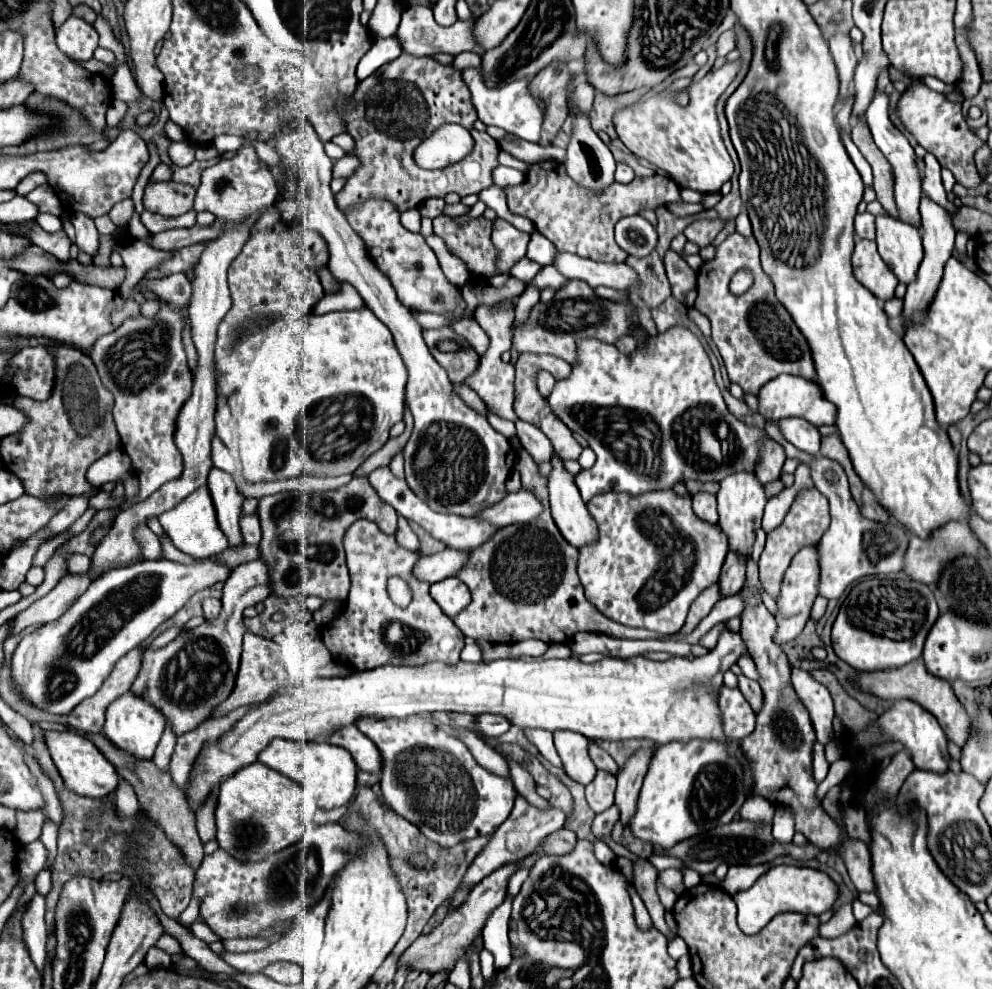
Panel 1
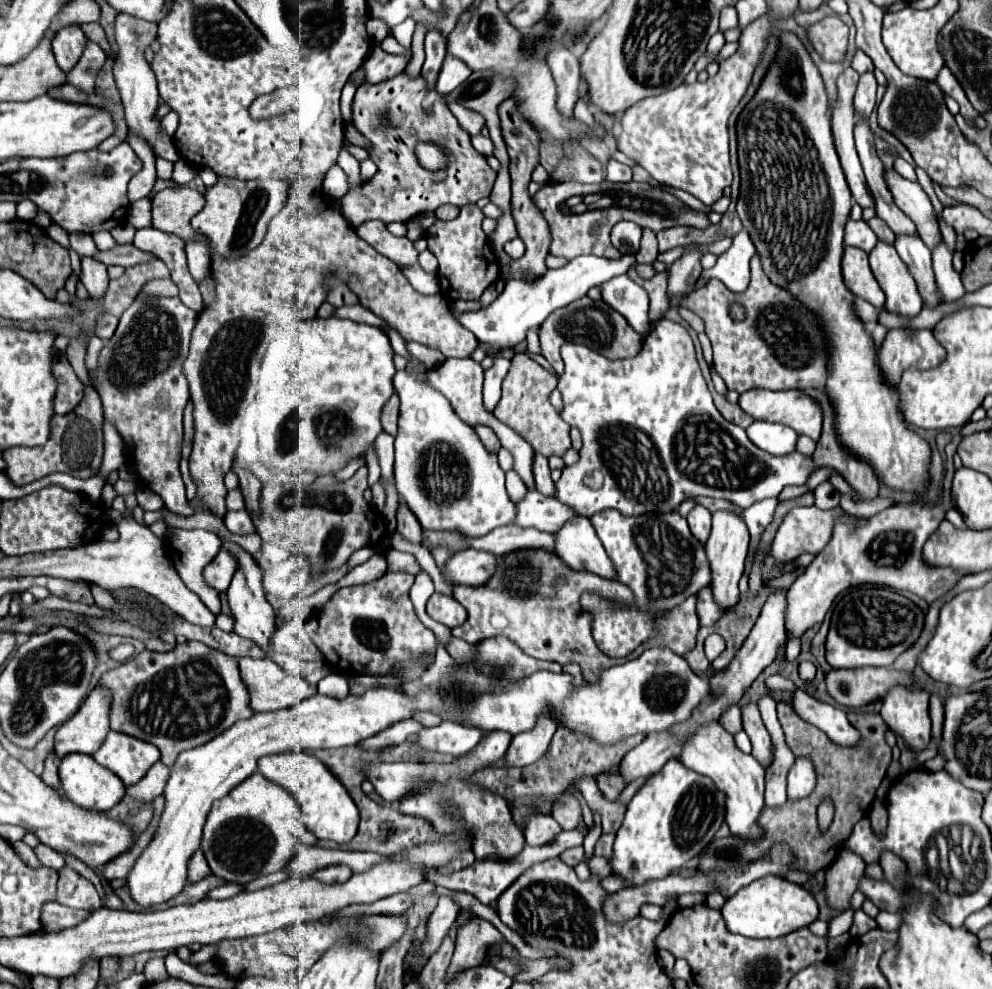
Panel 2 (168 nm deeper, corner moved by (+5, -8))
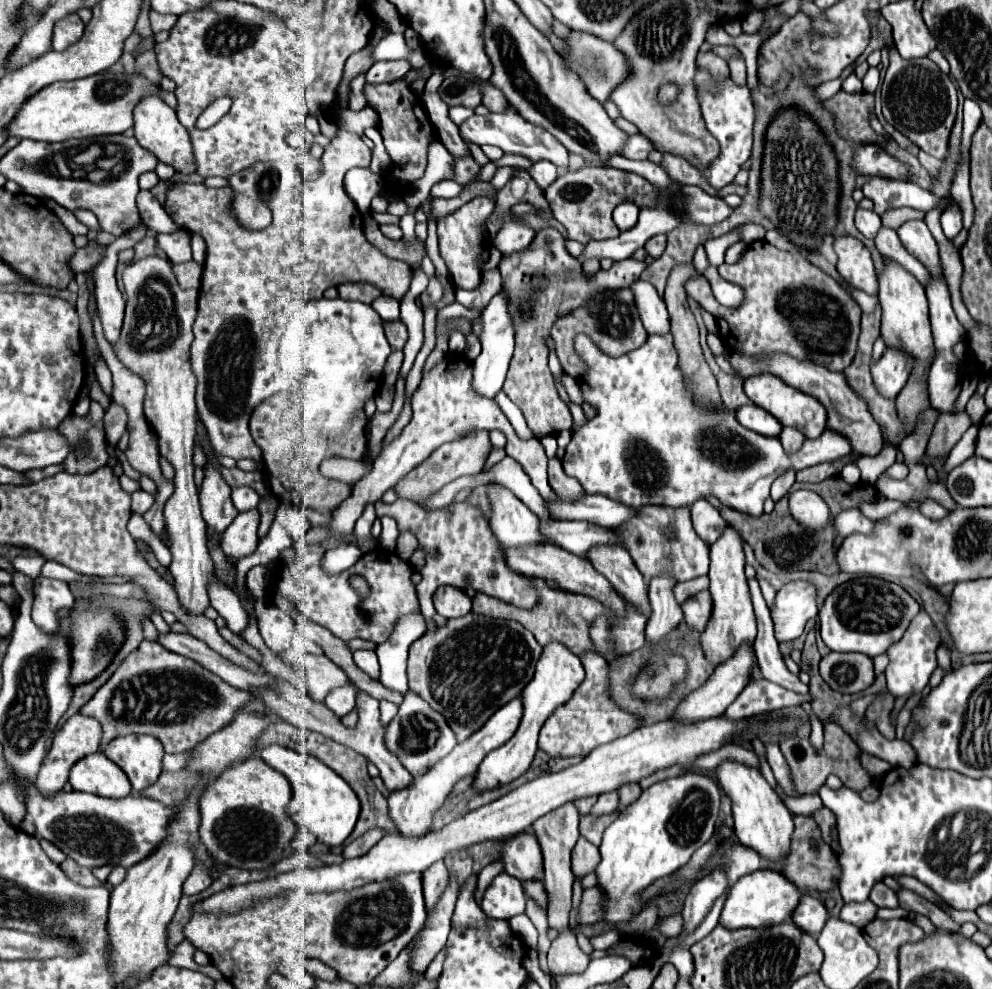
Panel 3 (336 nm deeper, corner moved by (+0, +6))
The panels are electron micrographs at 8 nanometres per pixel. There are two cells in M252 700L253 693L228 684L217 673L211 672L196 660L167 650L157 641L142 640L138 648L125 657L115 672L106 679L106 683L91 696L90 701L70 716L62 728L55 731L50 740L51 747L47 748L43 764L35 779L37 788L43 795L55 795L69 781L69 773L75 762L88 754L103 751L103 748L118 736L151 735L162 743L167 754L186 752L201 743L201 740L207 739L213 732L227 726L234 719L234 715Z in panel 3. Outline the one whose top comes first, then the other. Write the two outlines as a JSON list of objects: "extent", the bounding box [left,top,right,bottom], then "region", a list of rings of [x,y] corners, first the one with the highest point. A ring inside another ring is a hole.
[{"extent":[80,640,253,754],"region":[[[142,640],[138,648],[125,657],[115,672],[106,679],[106,683],[91,696],[90,701],[82,706],[80,712],[101,723],[99,751],[103,751],[103,748],[118,736],[151,735],[162,743],[165,753],[178,754],[186,752],[213,732],[227,726],[234,719],[234,715],[252,700],[253,693],[228,684],[217,673],[211,672],[196,660],[167,650],[157,641]]]},{"extent":[35,711,101,795],"region":[[[80,711],[73,714],[64,722],[64,726],[55,731],[50,741],[51,747],[47,748],[45,758],[37,774],[35,782],[37,788],[43,795],[55,795],[56,792],[64,788],[64,784],[69,781],[69,773],[72,765],[78,760],[85,758],[88,754],[99,752],[101,744],[101,723],[93,717],[87,716]]]}]

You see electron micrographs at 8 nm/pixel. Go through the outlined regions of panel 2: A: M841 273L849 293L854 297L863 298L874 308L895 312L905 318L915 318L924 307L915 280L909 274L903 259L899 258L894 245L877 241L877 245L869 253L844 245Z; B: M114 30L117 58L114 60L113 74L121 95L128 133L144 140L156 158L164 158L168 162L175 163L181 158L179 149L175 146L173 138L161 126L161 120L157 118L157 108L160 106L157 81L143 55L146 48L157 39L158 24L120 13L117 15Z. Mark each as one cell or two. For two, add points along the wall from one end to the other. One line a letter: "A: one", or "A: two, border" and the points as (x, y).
A: two, border (868, 253), (868, 266), (885, 296), (884, 308)
B: one

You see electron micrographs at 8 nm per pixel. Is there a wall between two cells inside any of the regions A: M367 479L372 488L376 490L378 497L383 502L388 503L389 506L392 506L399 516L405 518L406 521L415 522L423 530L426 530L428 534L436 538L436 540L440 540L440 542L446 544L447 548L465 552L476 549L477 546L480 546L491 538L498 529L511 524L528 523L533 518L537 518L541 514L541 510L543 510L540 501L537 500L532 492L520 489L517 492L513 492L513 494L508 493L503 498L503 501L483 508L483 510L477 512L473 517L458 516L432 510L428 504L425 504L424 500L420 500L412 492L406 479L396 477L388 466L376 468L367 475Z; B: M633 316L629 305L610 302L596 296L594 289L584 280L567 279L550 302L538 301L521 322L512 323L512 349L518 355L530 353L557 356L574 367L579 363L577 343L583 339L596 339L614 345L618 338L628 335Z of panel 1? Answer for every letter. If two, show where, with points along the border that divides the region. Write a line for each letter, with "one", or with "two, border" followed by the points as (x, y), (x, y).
A: two, border (472, 517), (487, 521), (499, 528)
B: one

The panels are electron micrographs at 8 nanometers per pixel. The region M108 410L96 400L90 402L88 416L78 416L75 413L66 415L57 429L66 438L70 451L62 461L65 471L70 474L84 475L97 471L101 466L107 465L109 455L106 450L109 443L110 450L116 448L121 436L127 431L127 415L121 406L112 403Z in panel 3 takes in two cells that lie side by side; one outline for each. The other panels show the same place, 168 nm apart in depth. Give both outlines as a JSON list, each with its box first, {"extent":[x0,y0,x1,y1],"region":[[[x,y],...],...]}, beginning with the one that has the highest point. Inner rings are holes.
[{"extent":[58,400,108,475],"region":[[[92,400],[88,416],[71,413],[58,425],[58,432],[66,438],[70,449],[62,461],[66,472],[84,475],[108,464],[104,416],[102,405]]]},{"extent":[104,403,127,450],"region":[[[112,403],[105,411],[104,429],[110,450],[116,448],[121,436],[127,431],[127,415],[121,406]]]}]

